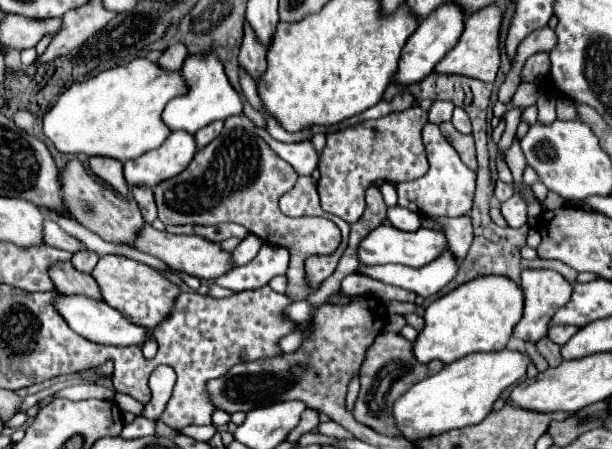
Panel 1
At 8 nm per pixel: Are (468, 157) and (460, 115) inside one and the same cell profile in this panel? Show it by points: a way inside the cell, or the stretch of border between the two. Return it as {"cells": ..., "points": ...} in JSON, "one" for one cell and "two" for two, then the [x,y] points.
{"cells":"two","points":[[451,121],[454,125],[454,128],[456,128],[458,132],[461,132],[462,134],[471,135]]}

